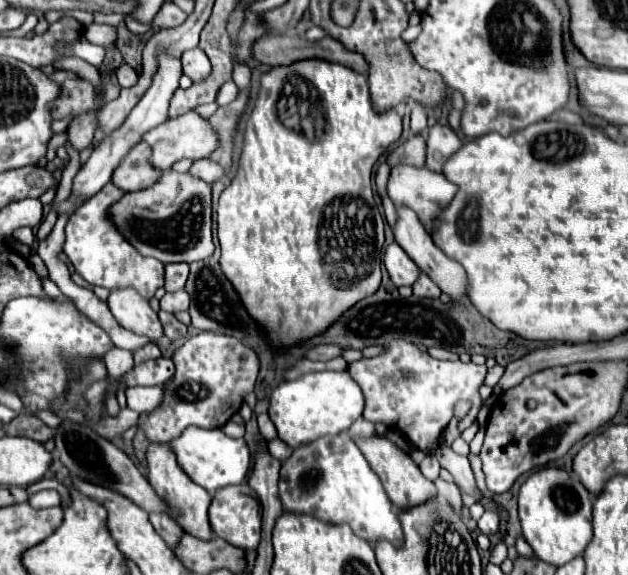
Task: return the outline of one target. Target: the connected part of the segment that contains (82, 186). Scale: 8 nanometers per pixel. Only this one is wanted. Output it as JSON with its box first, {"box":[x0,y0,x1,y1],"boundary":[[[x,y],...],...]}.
{"box":[59,51,181,213],"boundary":[[[159,51],[159,71],[157,71],[157,75],[153,77],[153,85],[145,91],[145,97],[135,105],[133,113],[129,113],[129,117],[123,121],[121,129],[113,131],[111,135],[103,137],[103,139],[97,143],[97,147],[93,149],[89,161],[79,169],[77,177],[75,177],[75,181],[73,181],[73,195],[59,207],[59,213],[71,209],[73,201],[77,201],[79,197],[93,197],[97,191],[101,191],[101,187],[111,181],[113,171],[117,169],[117,165],[121,163],[121,159],[125,157],[125,153],[129,153],[129,149],[133,149],[133,145],[139,145],[139,143],[141,143],[141,137],[143,137],[149,129],[157,127],[159,123],[163,123],[163,121],[167,119],[169,99],[173,97],[175,89],[179,87],[179,77],[181,77],[181,61],[175,59],[175,57],[171,57],[171,55],[167,55],[165,51]]]}

